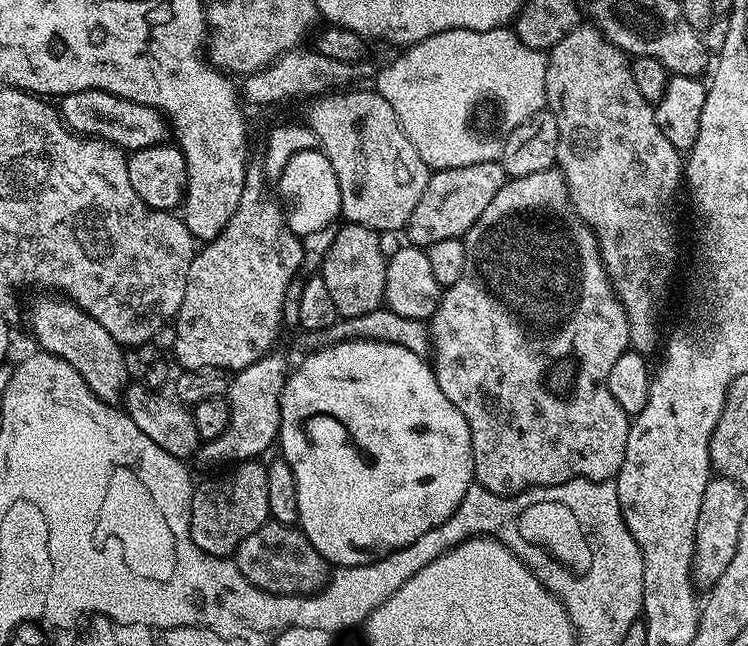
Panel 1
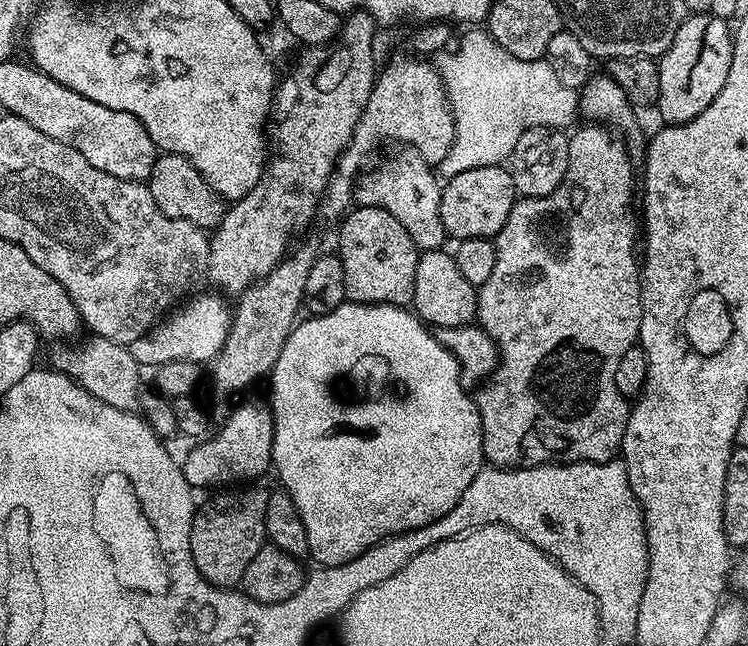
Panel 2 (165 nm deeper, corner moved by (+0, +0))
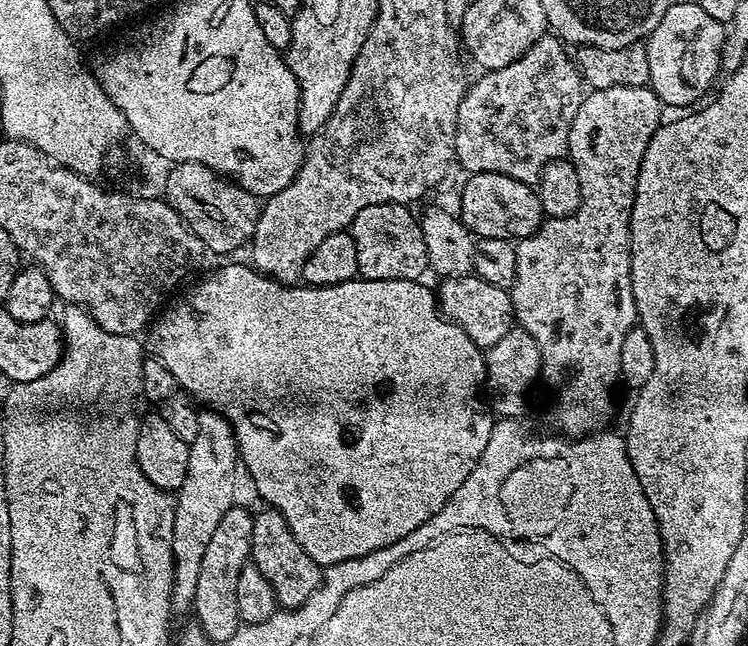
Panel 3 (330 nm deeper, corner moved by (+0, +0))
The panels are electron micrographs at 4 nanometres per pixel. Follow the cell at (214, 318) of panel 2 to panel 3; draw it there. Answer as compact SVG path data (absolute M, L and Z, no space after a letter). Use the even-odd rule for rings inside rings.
M244 262L244 264L222 265L217 272L210 273L205 280L198 281L177 304L171 304L169 303L153 319L147 329L147 351L151 355L157 356L162 362L162 366L166 366L166 370L170 370L170 374L174 374L177 385L187 392L193 401L199 402L201 405L204 403L204 406L207 406L211 411L220 412L232 423L232 429L236 435L236 450L239 459L242 461L243 467L244 464L248 467L248 472L252 475L252 484L256 487L257 494L264 499L263 503L267 507L278 509L282 514L282 518L286 518L290 530L294 530L294 538L298 538L298 542L302 542L302 550L306 550L306 554L310 554L310 558L314 558L316 564L327 566L338 562L346 562L346 558L362 558L362 554L370 554L370 550L378 550L382 546L390 546L390 542L398 542L398 538L406 538L406 534L410 534L410 530L418 530L418 526L422 526L422 522L434 518L434 514L438 514L438 510L442 510L442 506L446 506L450 494L454 494L454 490L458 490L458 486L462 486L462 482L466 482L466 478L470 478L470 470L474 470L482 450L486 450L486 442L490 442L494 416L488 413L488 408L484 405L483 398L476 393L476 388L481 387L483 389L486 384L484 352L469 338L466 330L459 328L457 324L449 320L440 311L437 293L433 289L431 292L424 285L424 282L420 280L365 280L357 278L346 282L338 282L334 286L322 286L321 288L289 286L280 284L276 280L271 280L268 276L263 276L261 272L257 272L252 267L251 263Z

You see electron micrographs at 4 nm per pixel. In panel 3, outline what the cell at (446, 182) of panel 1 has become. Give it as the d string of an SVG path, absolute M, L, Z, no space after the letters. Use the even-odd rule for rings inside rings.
M471 173L458 204L458 218L477 238L502 238L519 242L534 235L546 216L537 189L526 182L506 178L506 174Z

